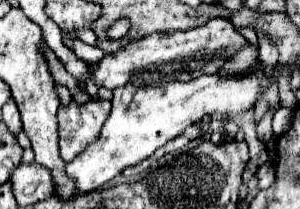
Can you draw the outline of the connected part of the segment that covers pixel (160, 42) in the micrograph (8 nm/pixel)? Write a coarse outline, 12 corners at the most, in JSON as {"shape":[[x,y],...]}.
{"shape":[[216,17],[152,33],[92,67],[98,87],[216,73],[248,39]]}

